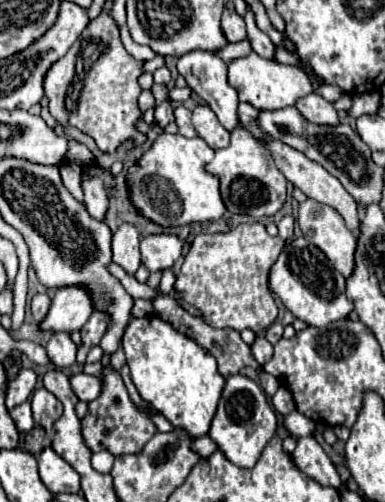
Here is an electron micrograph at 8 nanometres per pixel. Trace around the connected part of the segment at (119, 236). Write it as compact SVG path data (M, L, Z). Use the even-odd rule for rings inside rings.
M122 223L112 235L112 261L134 275L140 265L140 239L142 235L132 223Z

